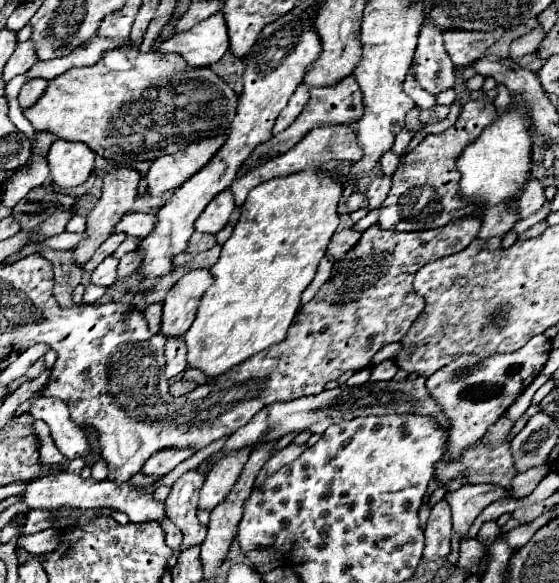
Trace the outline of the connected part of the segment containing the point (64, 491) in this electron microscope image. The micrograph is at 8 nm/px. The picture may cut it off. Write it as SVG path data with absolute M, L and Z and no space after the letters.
M66 470L60 472L60 476L44 476L38 480L30 480L24 484L24 490L16 496L20 498L20 502L24 502L30 510L34 508L42 508L42 510L52 510L52 508L80 508L80 510L88 510L88 508L114 508L124 512L130 522L148 522L148 520L160 520L164 524L166 530L166 544L168 548L172 548L174 552L178 552L182 548L182 532L168 522L168 518L164 516L164 506L162 502L156 502L152 498L150 492L144 492L138 486L132 486L130 482L122 484L120 488L116 488L116 484L112 484L110 480L94 480L94 478L80 478L74 474L68 474Z

